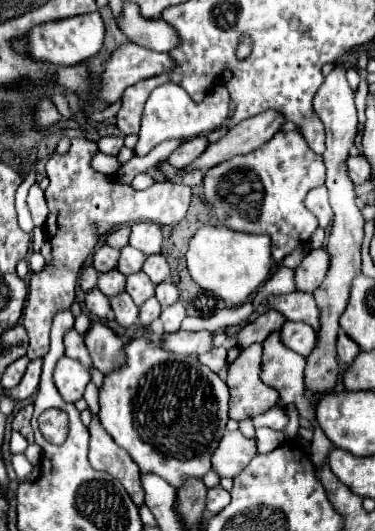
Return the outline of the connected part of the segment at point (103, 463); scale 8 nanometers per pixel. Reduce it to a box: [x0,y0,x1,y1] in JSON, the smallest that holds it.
[90,415,144,505]

